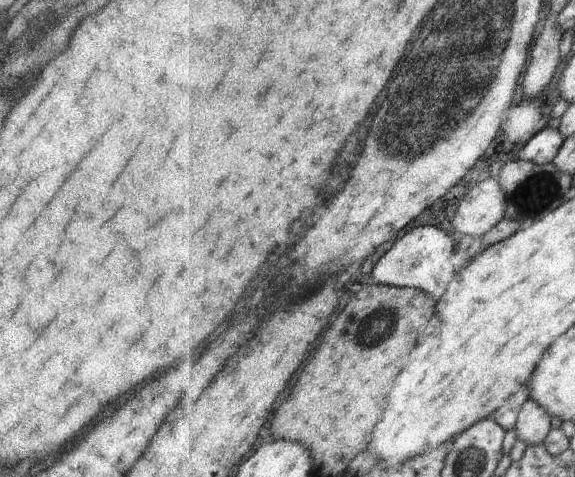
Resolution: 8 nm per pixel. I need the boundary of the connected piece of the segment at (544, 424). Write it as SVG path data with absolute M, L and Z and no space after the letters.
M529 399L522 406L521 414L515 423L517 439L522 440L527 447L544 444L553 428L551 417L545 407Z

